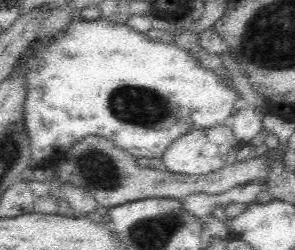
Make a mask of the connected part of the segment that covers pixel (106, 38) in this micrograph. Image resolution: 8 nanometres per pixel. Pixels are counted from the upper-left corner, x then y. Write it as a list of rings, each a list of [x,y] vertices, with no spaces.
[[[95,16],[94,19],[85,20],[83,17],[75,19],[61,35],[57,35],[49,45],[41,45],[33,57],[25,63],[24,80],[27,81],[27,101],[24,103],[24,120],[26,132],[29,136],[32,149],[32,166],[47,169],[54,167],[59,160],[73,145],[87,135],[99,135],[110,139],[118,148],[125,148],[135,158],[147,157],[149,159],[161,158],[169,145],[173,144],[182,135],[191,130],[204,130],[215,126],[220,126],[229,122],[231,116],[239,108],[239,99],[241,95],[237,93],[232,84],[227,83],[215,71],[206,69],[199,60],[195,59],[195,54],[187,49],[180,49],[176,43],[171,43],[171,39],[164,38],[165,43],[151,41],[147,35],[141,31],[135,31],[127,23],[115,23],[107,21],[104,17]]]

